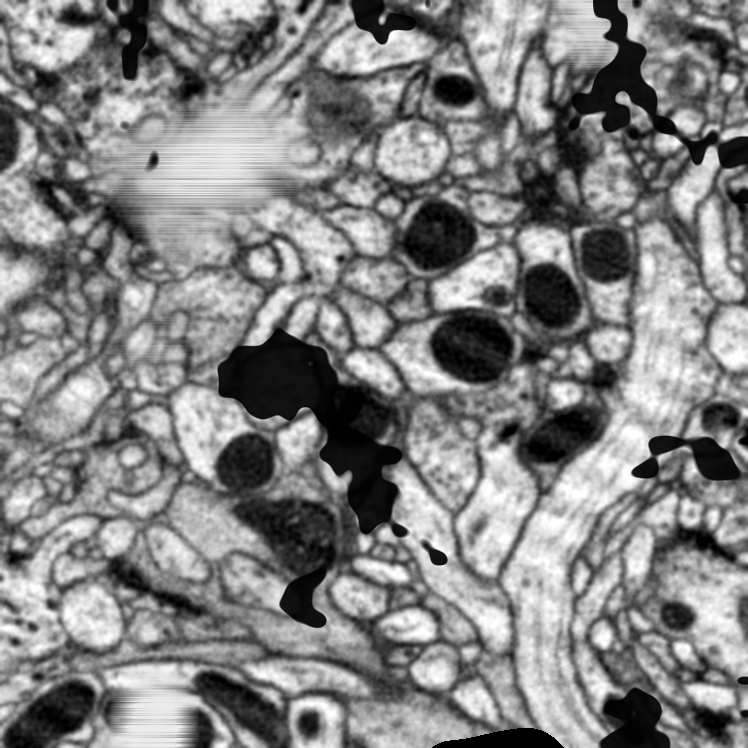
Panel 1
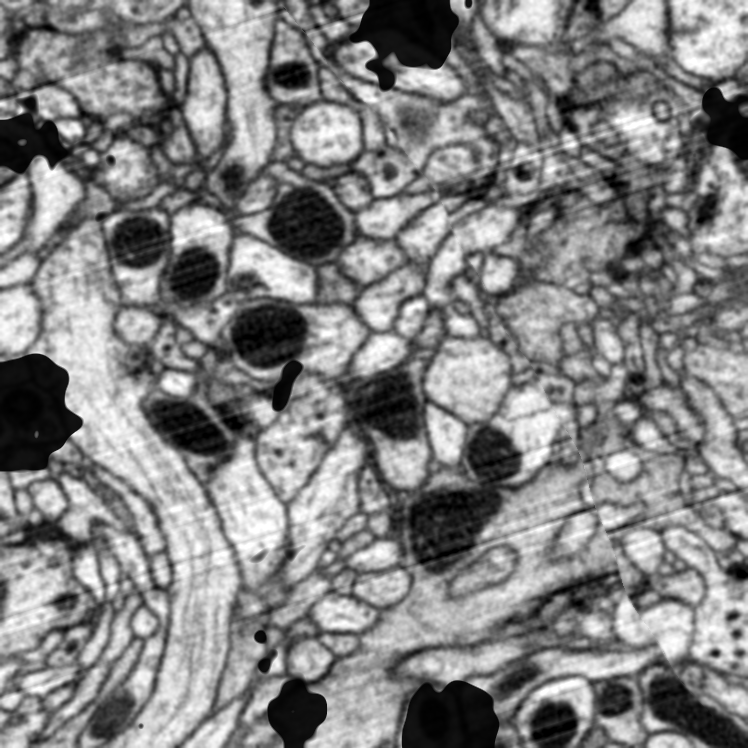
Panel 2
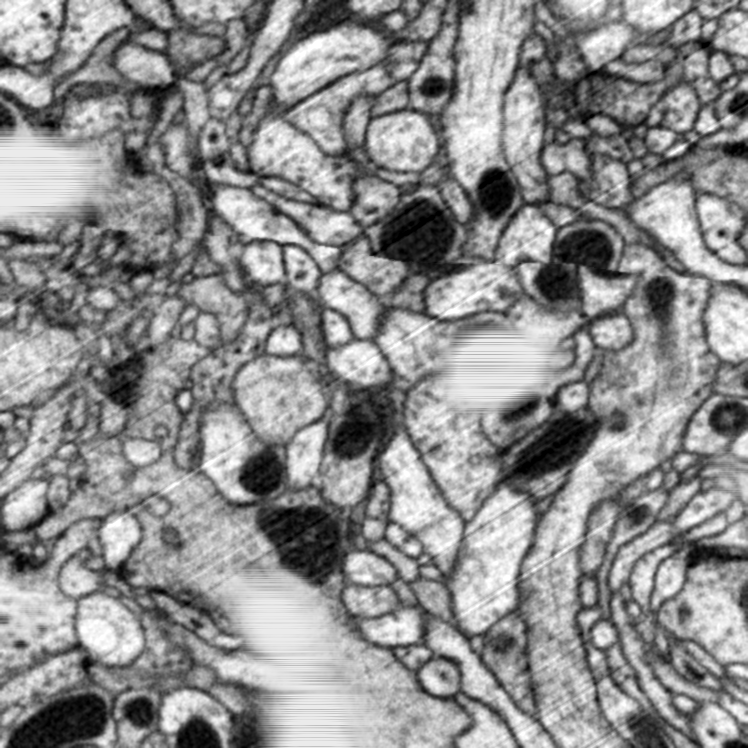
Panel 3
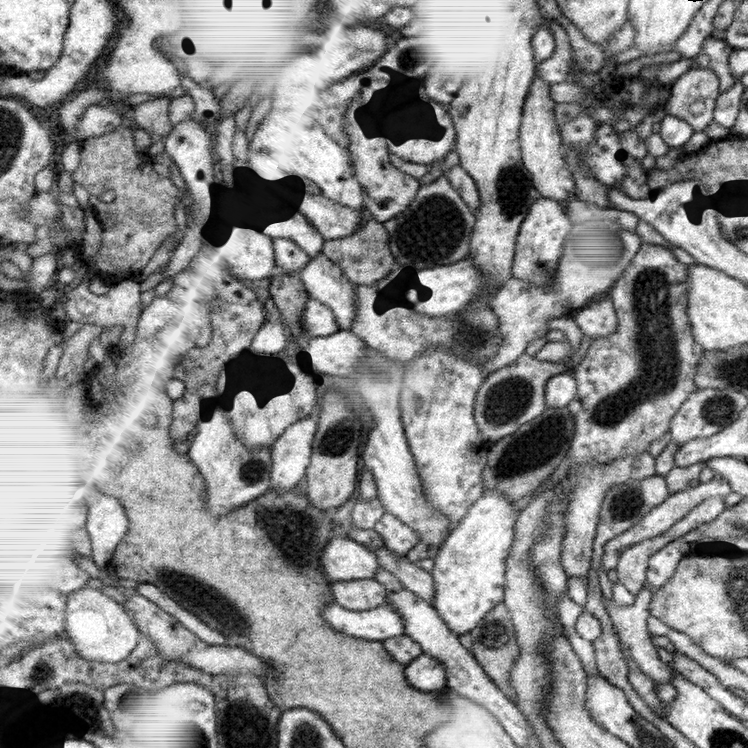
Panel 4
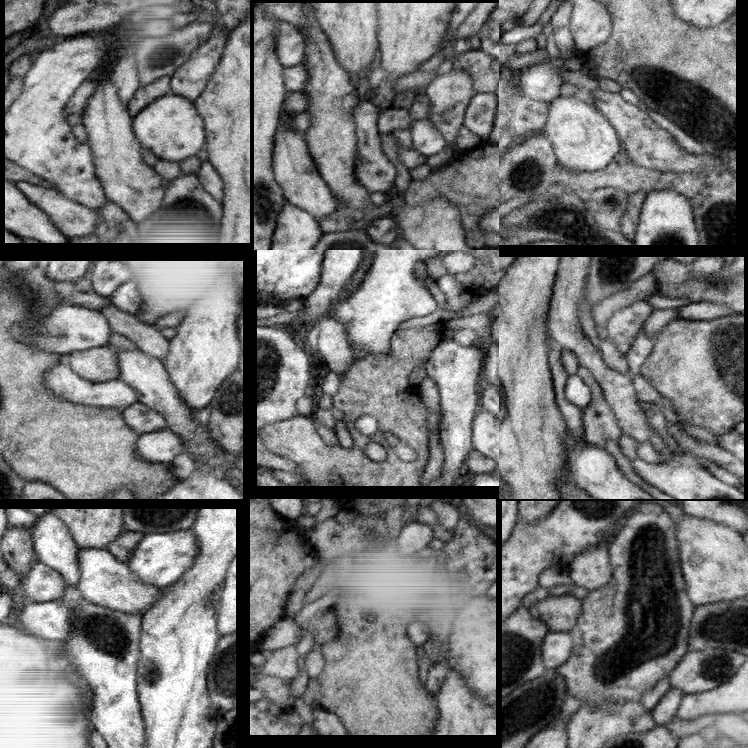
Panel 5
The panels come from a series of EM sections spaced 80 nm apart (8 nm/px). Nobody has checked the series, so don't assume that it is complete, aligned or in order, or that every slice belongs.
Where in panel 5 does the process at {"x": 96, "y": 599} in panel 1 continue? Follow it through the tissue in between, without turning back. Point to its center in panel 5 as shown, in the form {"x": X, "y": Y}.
{"x": 583, "y": 138}

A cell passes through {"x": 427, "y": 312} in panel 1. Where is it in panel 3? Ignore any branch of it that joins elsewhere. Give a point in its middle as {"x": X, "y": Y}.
{"x": 412, "y": 297}

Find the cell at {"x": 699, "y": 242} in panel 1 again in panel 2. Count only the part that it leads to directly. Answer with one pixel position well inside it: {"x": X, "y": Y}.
{"x": 22, "y": 271}

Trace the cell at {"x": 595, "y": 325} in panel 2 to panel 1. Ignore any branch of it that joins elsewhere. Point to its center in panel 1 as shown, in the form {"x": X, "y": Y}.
{"x": 140, "y": 342}

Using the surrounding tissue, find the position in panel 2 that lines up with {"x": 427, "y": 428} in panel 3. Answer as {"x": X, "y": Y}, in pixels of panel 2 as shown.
{"x": 326, "y": 415}

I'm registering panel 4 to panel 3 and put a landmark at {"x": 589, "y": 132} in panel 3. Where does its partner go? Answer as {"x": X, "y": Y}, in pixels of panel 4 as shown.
{"x": 606, "y": 126}

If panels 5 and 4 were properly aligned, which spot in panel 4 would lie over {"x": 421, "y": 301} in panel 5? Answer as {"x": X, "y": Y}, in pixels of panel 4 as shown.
{"x": 160, "y": 72}

